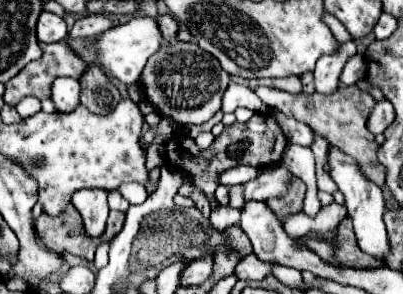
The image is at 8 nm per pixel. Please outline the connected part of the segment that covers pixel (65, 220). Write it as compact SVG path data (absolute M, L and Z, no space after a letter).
M71 205L59 217L41 215L35 221L35 231L47 249L51 249L55 253L73 253L73 255L85 257L87 261L93 261L97 245L101 245L103 241L109 241L113 235L117 235L123 227L123 221L125 221L125 213L113 211L113 225L109 227L109 231L99 239L91 239L83 231L81 215Z

